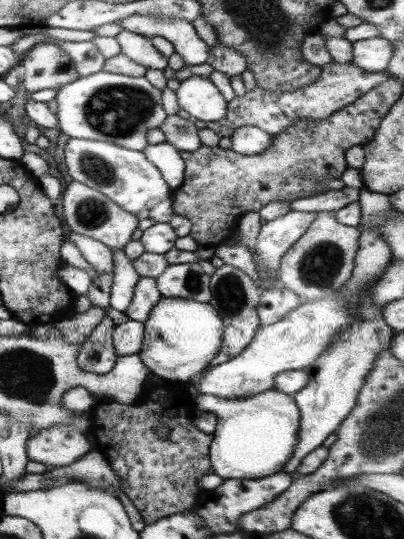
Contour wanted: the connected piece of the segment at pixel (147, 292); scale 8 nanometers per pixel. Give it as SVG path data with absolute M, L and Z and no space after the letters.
M140 277L135 286L134 296L129 307L124 311L129 319L145 323L157 302L161 300L161 292L153 277Z

